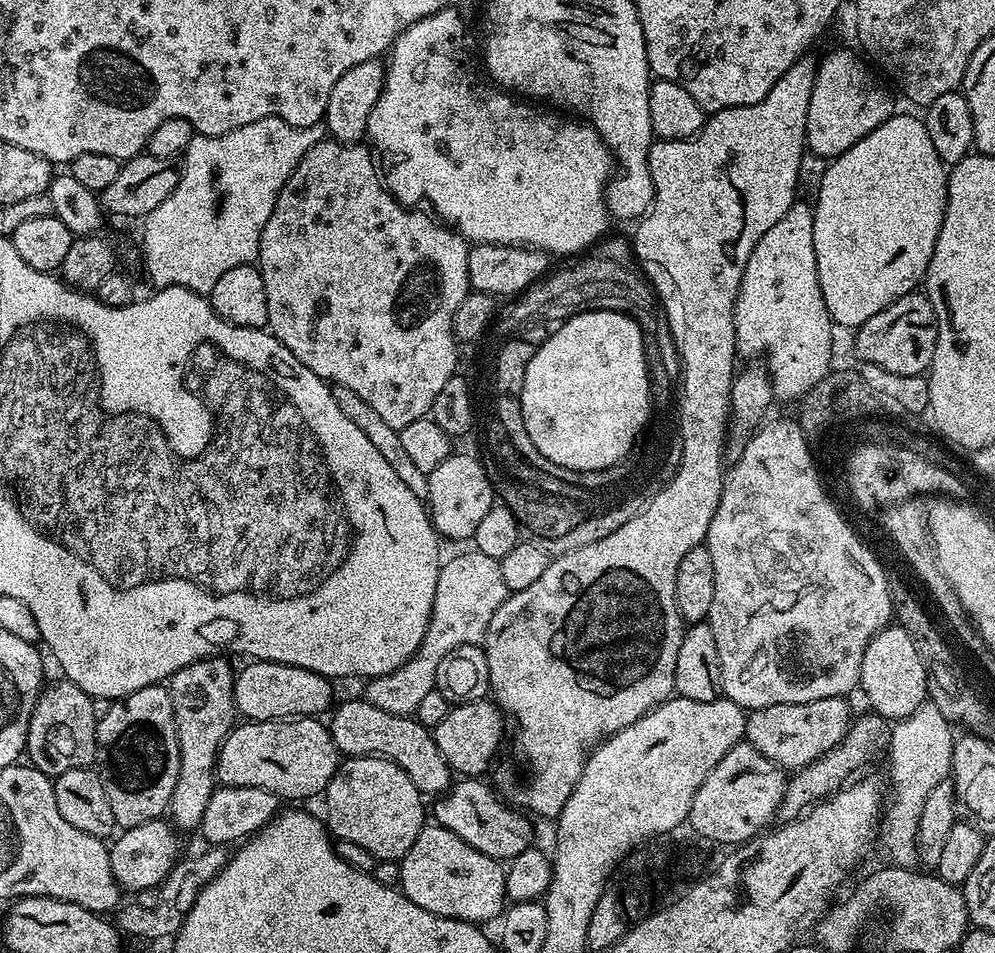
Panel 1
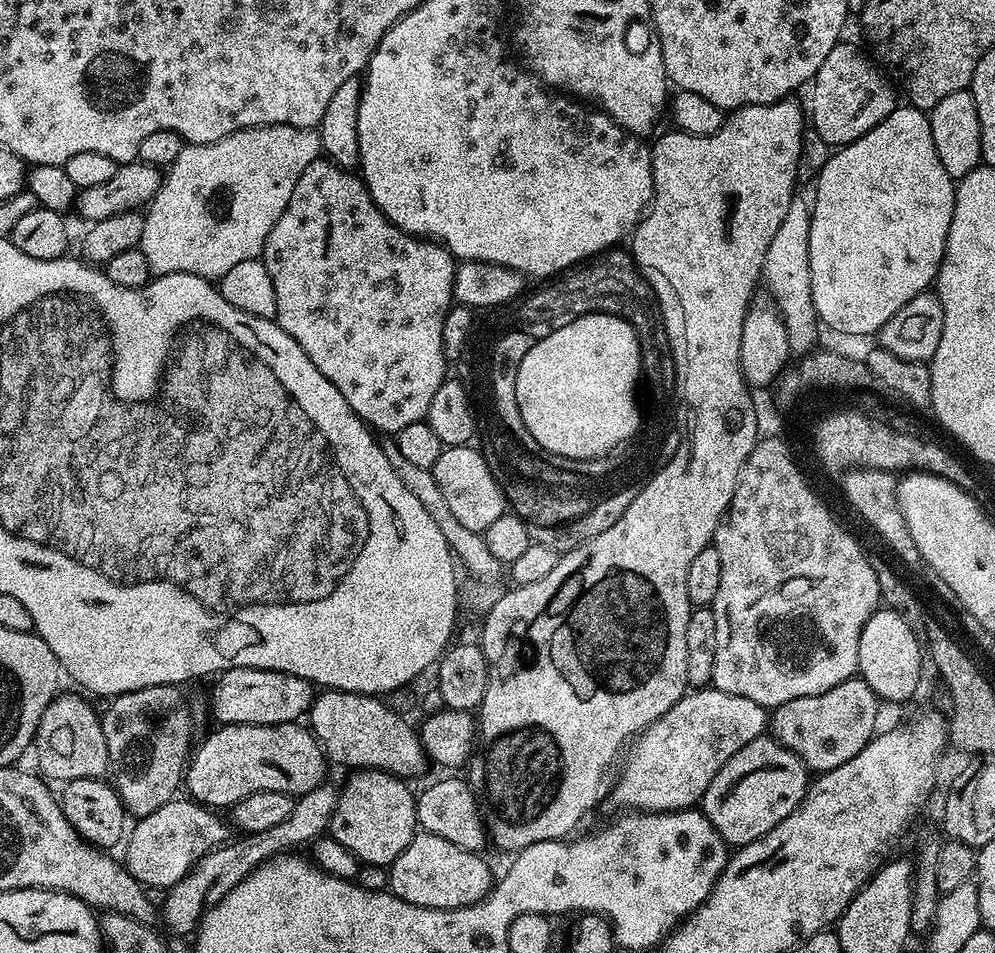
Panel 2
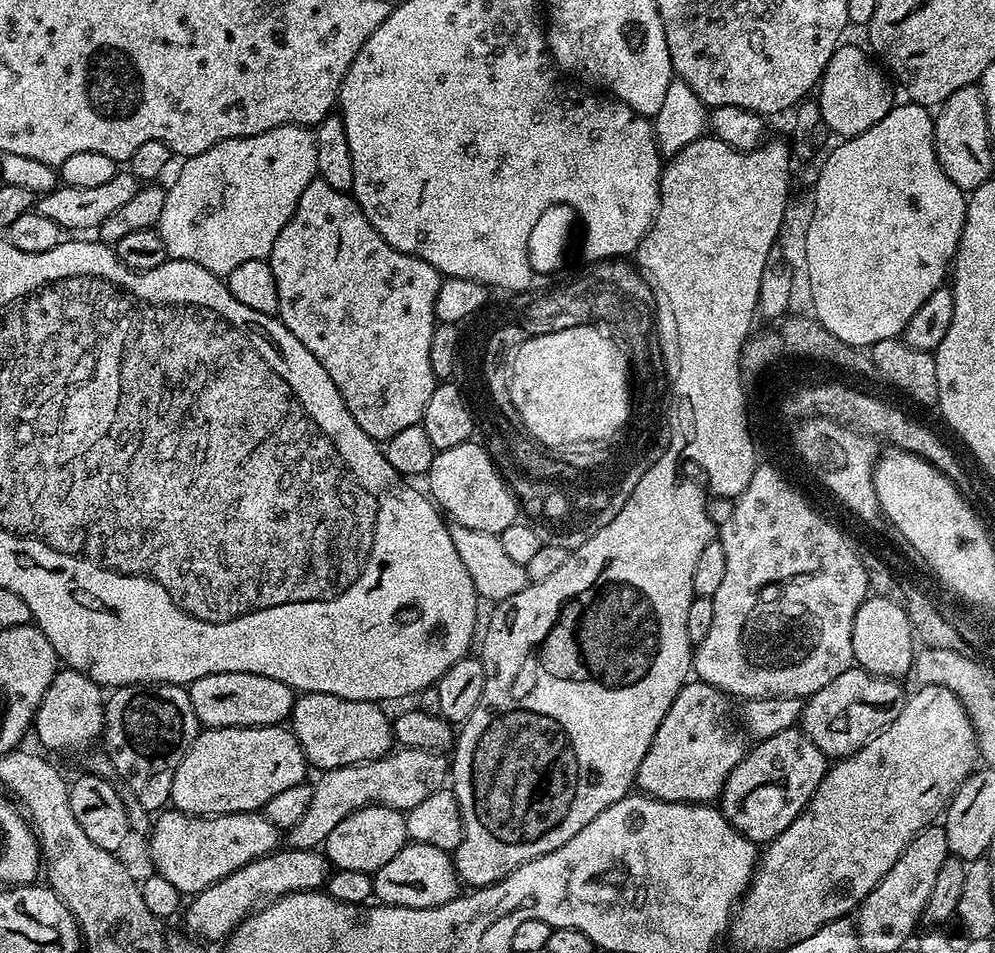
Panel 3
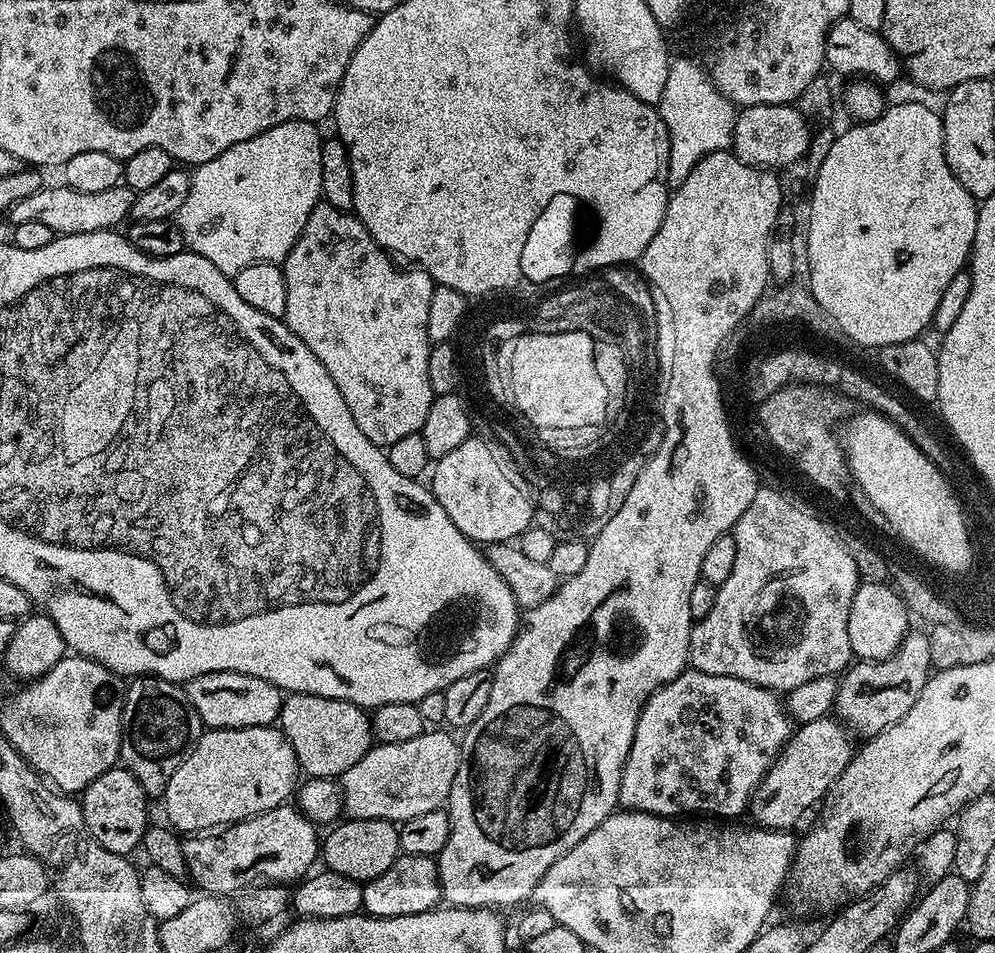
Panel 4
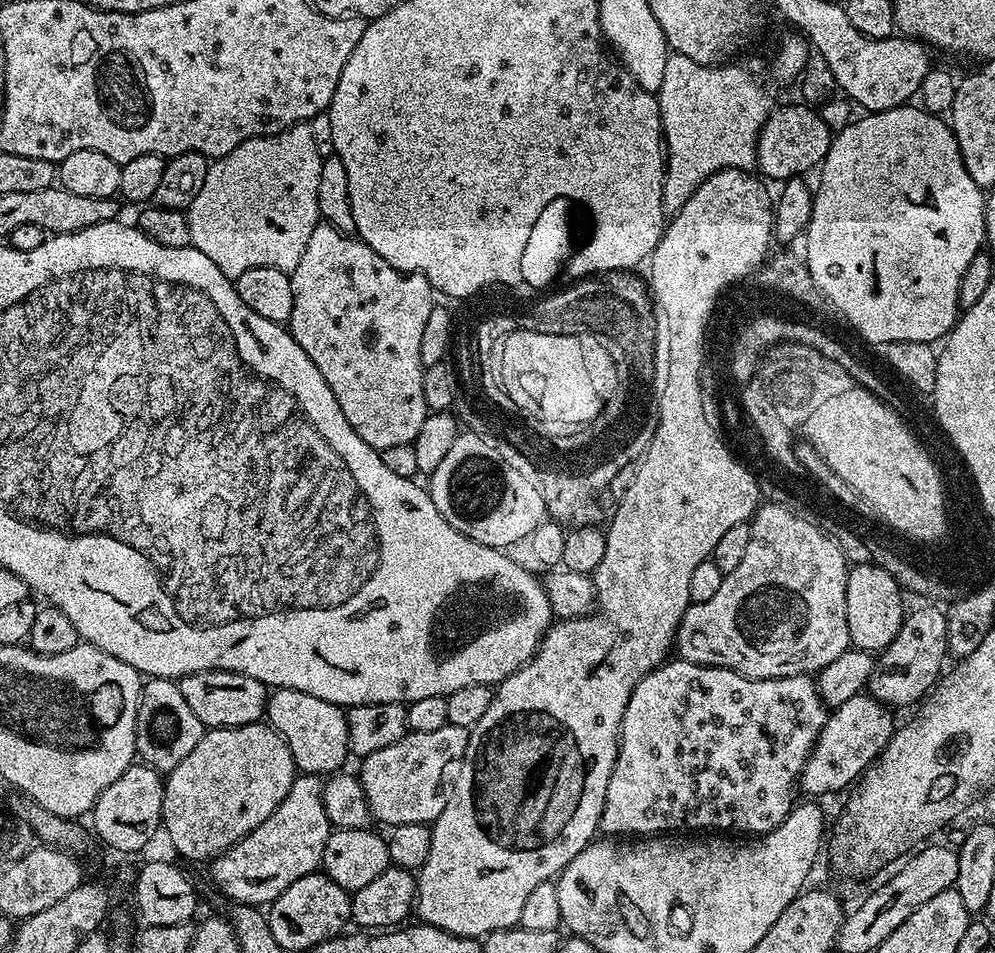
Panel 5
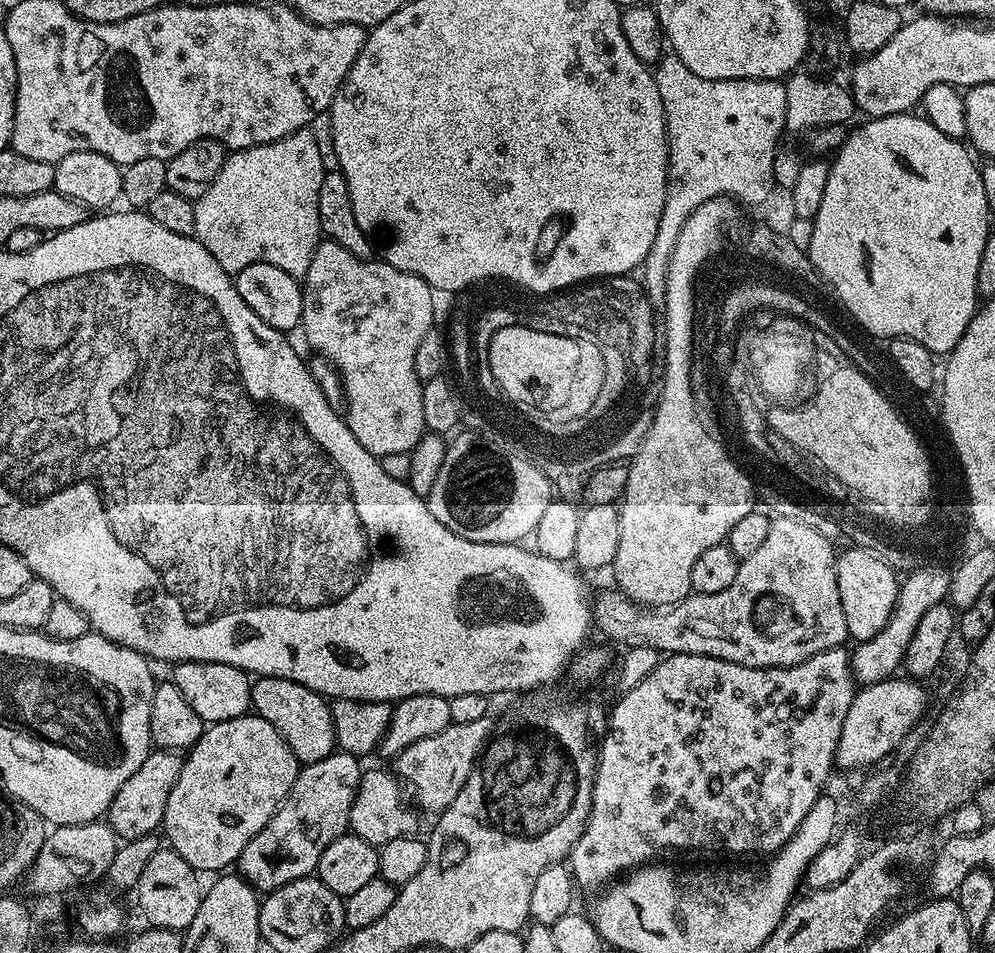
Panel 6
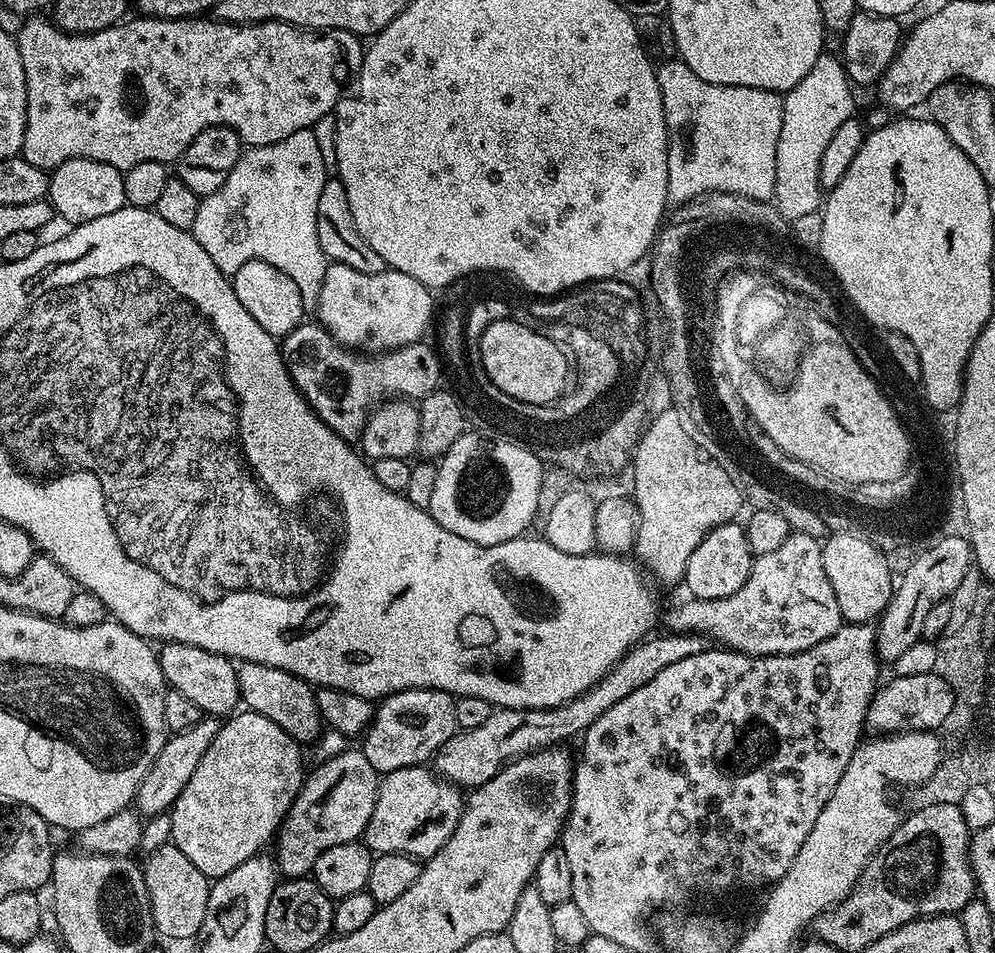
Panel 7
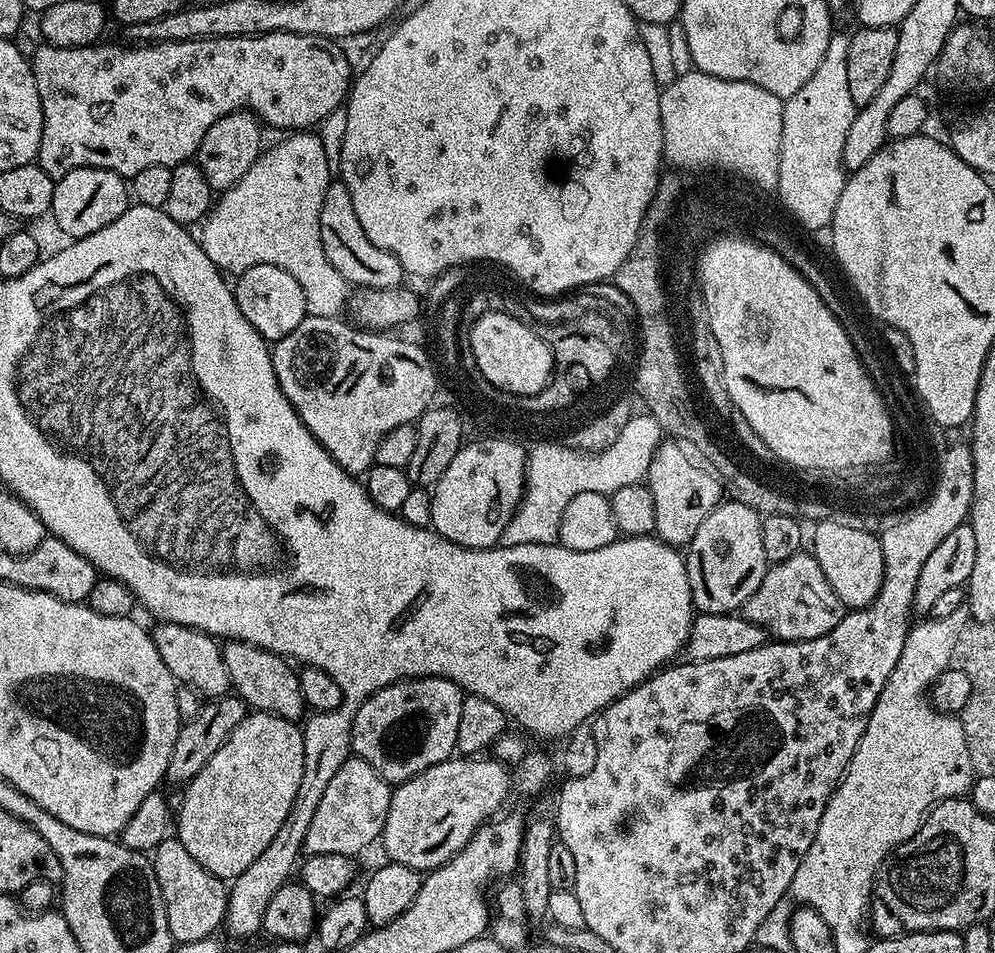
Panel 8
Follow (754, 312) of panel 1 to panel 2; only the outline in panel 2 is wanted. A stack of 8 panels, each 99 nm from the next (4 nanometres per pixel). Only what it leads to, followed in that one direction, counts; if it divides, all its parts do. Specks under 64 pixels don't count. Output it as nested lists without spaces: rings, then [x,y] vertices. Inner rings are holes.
[[[800,194],[793,195],[790,202],[790,210],[786,210],[786,218],[782,226],[778,226],[778,234],[774,234],[774,242],[770,242],[770,250],[764,259],[764,270],[762,273],[763,283],[768,283],[767,291],[776,306],[780,310],[780,315],[784,317],[784,325],[788,331],[788,347],[793,353],[807,354],[817,347],[818,321],[814,302],[812,301],[812,291],[810,290],[810,222],[812,221],[812,210],[809,201],[803,200]]]

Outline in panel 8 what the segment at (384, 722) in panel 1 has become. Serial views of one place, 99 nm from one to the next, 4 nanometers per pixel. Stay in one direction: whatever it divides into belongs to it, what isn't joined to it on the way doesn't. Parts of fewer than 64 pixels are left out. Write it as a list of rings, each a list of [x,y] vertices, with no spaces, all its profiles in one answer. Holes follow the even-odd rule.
[[[241,640],[227,641],[223,650],[231,691],[239,696],[249,709],[269,712],[278,718],[286,718],[293,722],[299,721],[305,715],[306,705],[302,698],[297,669],[292,669],[293,665],[285,657]]]

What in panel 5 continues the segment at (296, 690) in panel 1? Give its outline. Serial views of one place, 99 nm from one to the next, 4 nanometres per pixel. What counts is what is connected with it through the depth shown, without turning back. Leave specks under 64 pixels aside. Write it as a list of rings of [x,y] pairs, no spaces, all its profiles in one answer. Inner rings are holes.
[[[196,672],[193,676],[179,677],[178,683],[182,698],[186,698],[190,710],[198,714],[205,729],[237,728],[265,719],[269,689],[245,672]]]

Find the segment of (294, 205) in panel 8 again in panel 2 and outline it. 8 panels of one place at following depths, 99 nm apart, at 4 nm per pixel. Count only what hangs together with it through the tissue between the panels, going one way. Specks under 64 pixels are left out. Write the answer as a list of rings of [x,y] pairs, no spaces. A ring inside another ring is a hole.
[[[263,124],[261,128],[239,128],[234,134],[226,138],[218,138],[218,142],[209,144],[185,143],[182,154],[178,154],[171,168],[163,173],[160,189],[143,213],[144,225],[138,246],[146,254],[146,262],[150,266],[153,277],[181,272],[182,274],[198,274],[202,278],[218,282],[232,267],[238,266],[238,262],[257,259],[264,251],[270,230],[274,230],[274,222],[282,218],[282,210],[286,210],[286,202],[290,202],[290,194],[294,194],[294,186],[298,186],[298,178],[302,178],[302,170],[306,170],[306,166],[313,164],[320,155],[319,131],[316,128],[295,128],[289,124]]]

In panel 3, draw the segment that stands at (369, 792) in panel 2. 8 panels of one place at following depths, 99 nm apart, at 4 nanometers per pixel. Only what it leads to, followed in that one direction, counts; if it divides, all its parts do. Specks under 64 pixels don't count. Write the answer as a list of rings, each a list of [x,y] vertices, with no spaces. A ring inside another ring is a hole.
[[[371,804],[362,810],[354,810],[324,839],[322,851],[328,857],[333,869],[362,870],[375,874],[398,850],[409,843],[405,813],[398,808],[387,808],[381,804]]]

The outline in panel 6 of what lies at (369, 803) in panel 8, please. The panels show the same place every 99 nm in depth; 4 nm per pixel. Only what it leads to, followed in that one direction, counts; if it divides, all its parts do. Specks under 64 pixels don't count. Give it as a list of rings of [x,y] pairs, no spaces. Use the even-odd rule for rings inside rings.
[[[337,750],[331,756],[322,758],[322,762],[303,765],[290,794],[280,805],[274,818],[270,818],[268,825],[258,830],[258,834],[254,834],[250,842],[246,842],[246,850],[242,850],[238,861],[239,875],[264,894],[273,892],[278,886],[286,886],[286,882],[294,882],[303,876],[313,875],[318,866],[318,858],[322,858],[322,850],[326,850],[330,842],[334,842],[349,831],[350,806],[354,806],[354,798],[362,775],[360,764],[361,761],[349,752]]]

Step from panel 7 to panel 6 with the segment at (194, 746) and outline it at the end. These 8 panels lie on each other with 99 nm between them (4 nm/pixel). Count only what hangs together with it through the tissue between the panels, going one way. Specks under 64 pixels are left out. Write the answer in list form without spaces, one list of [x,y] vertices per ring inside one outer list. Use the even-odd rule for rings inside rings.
[[[153,750],[149,752],[146,762],[142,762],[142,766],[126,778],[122,790],[114,794],[114,802],[110,802],[106,813],[106,823],[121,841],[153,835],[163,825],[166,802],[170,802],[170,790],[174,790],[174,782],[178,782],[183,765],[183,759],[175,751]]]

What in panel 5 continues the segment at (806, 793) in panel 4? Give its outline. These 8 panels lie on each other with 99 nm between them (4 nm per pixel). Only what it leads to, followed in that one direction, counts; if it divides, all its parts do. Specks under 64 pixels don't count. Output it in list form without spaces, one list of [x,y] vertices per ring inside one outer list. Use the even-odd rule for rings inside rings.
[[[870,694],[855,696],[850,698],[850,702],[842,702],[842,706],[831,709],[804,764],[798,781],[799,791],[809,792],[812,798],[820,798],[816,796],[824,796],[827,792],[843,793],[849,786],[855,785],[890,742],[894,731],[891,714],[885,705]]]

